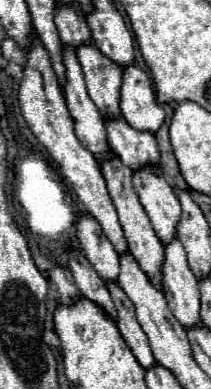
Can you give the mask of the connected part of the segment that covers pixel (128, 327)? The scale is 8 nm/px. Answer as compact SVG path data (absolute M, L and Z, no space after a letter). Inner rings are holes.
M107 281L107 289L109 289L115 309L117 309L117 327L121 331L123 339L127 341L127 345L133 351L133 355L137 357L137 361L145 369L149 369L151 365L155 365L155 359L153 359L153 353L151 353L151 347L147 341L147 335L143 333L141 325L135 319L133 303L129 301L129 297L123 293L123 289L115 281Z

